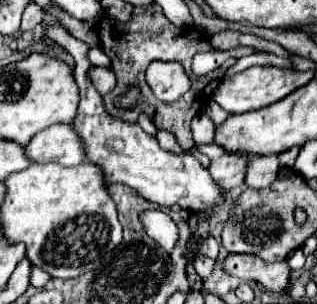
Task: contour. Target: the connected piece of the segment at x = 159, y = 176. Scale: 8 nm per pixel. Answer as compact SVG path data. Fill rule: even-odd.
M57 23L47 25L45 35L49 39L53 39L55 43L63 45L73 55L73 59L77 63L75 81L79 85L81 101L79 101L79 109L77 109L77 115L75 115L71 127L77 131L77 135L83 141L85 161L97 165L103 171L105 185L123 183L123 185L135 189L143 199L147 199L151 203L157 203L163 207L171 207L177 203L187 211L201 211L209 205L217 207L223 201L221 187L217 187L217 183L209 177L209 171L203 169L201 163L191 153L175 155L175 153L163 151L159 147L157 139L149 137L139 125L123 123L121 119L115 119L105 113L101 95L97 93L97 89L93 89L93 83L87 77L87 71L93 65L87 59L89 47L83 41L77 41L75 37L71 37Z

